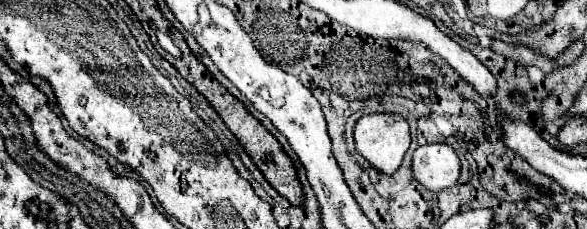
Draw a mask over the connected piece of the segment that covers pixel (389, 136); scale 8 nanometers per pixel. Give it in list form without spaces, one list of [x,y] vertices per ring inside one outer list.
[[[367,114],[361,116],[355,124],[355,148],[357,152],[379,172],[383,174],[393,174],[409,150],[411,144],[411,132],[409,132],[409,122],[401,114]]]

